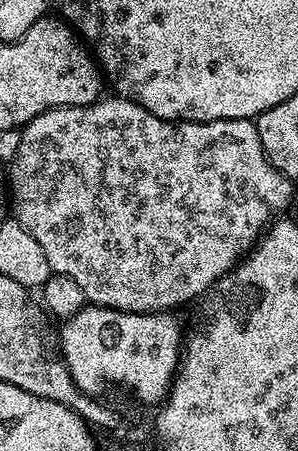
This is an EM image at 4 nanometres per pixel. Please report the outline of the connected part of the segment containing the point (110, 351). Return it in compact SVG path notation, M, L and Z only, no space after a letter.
M87 303L85 308L61 321L60 331L57 333L61 357L65 360L72 382L80 391L93 398L98 396L97 392L105 384L115 384L116 387L131 392L142 404L161 405L170 391L170 385L174 383L174 373L178 370L184 347L184 331L182 332L174 316L177 315L170 310L125 312Z

